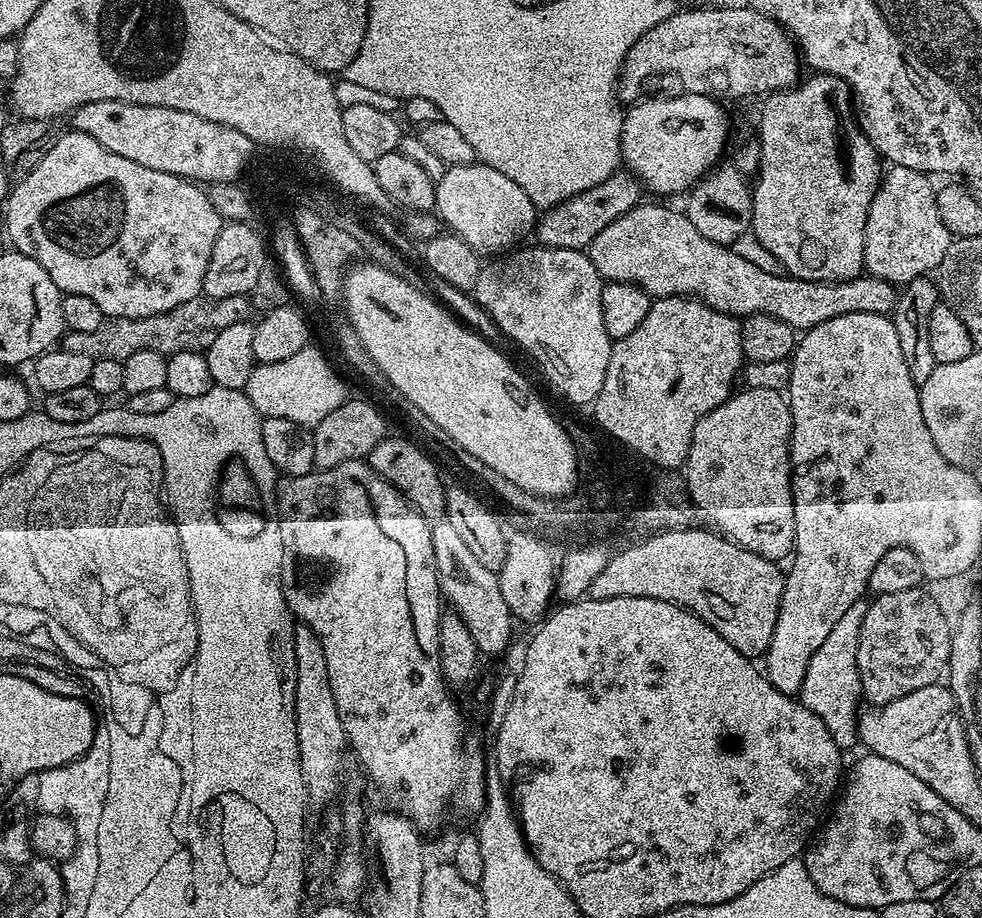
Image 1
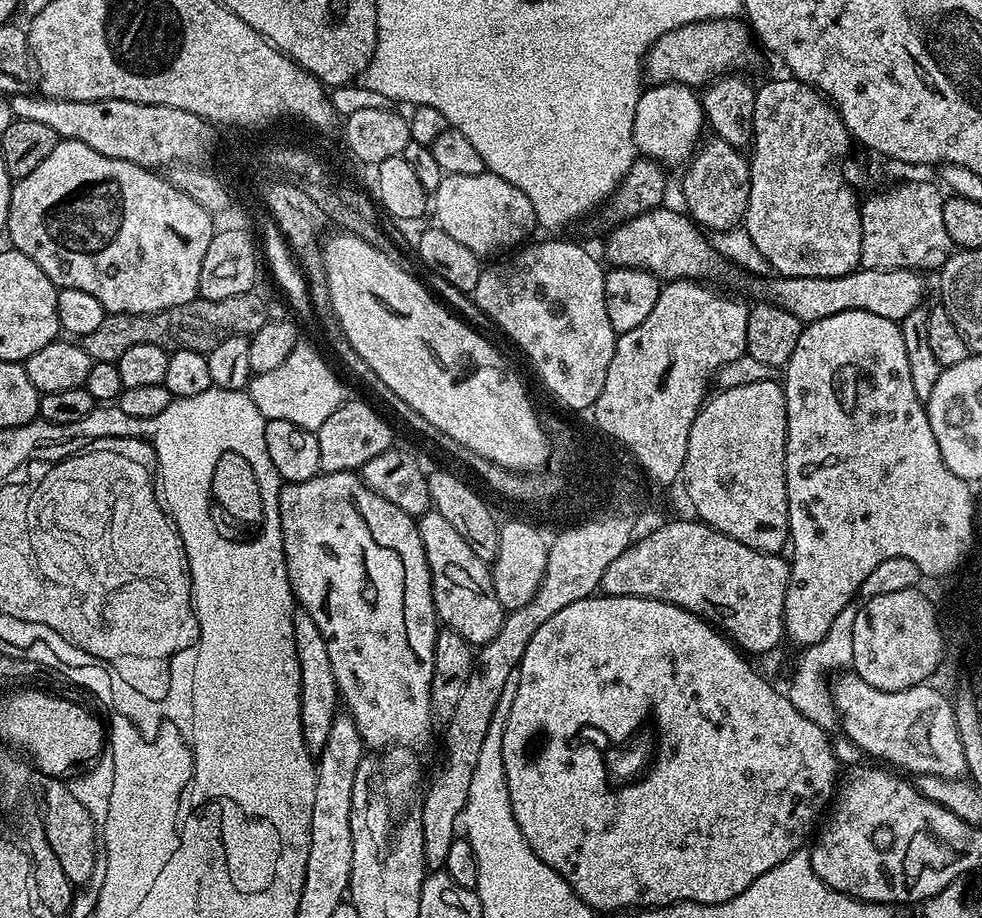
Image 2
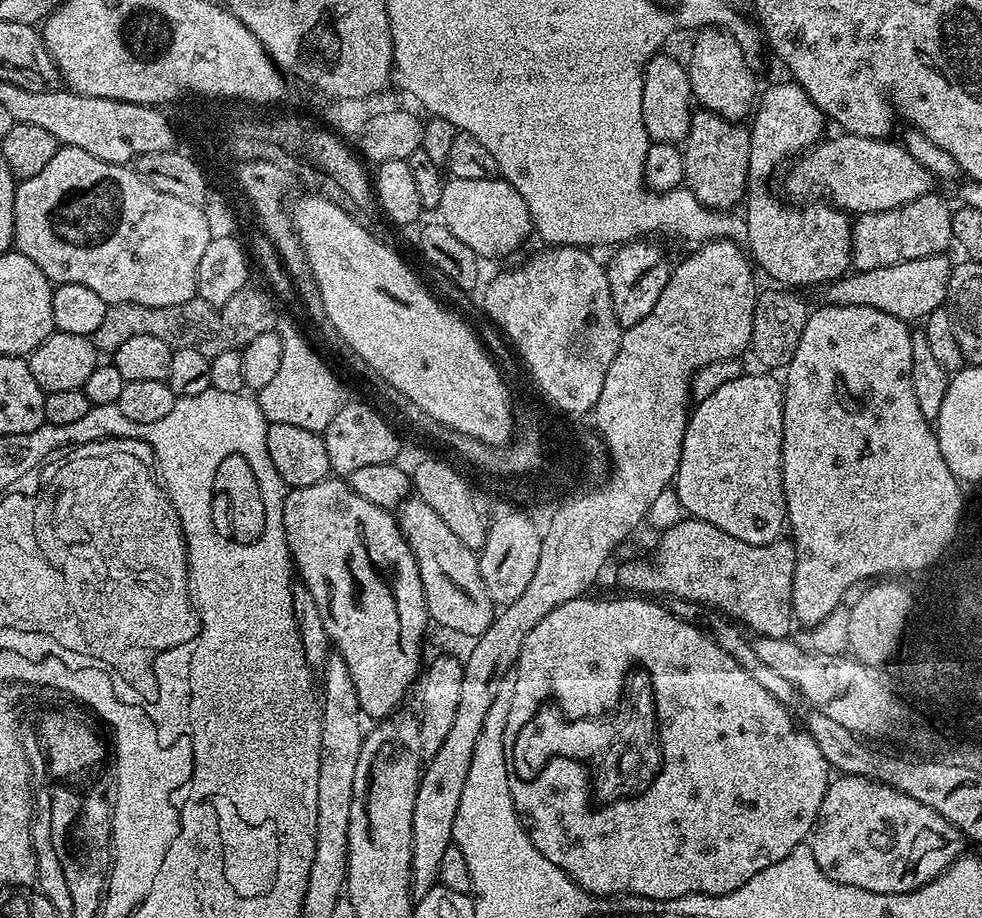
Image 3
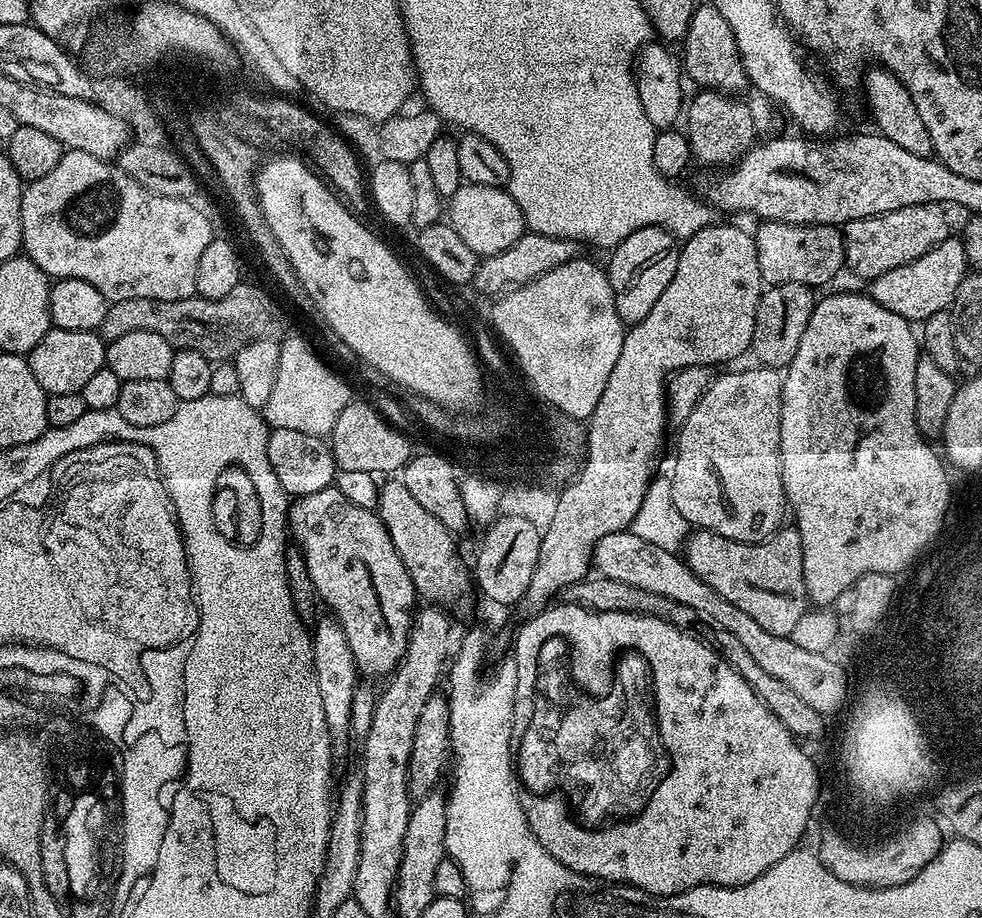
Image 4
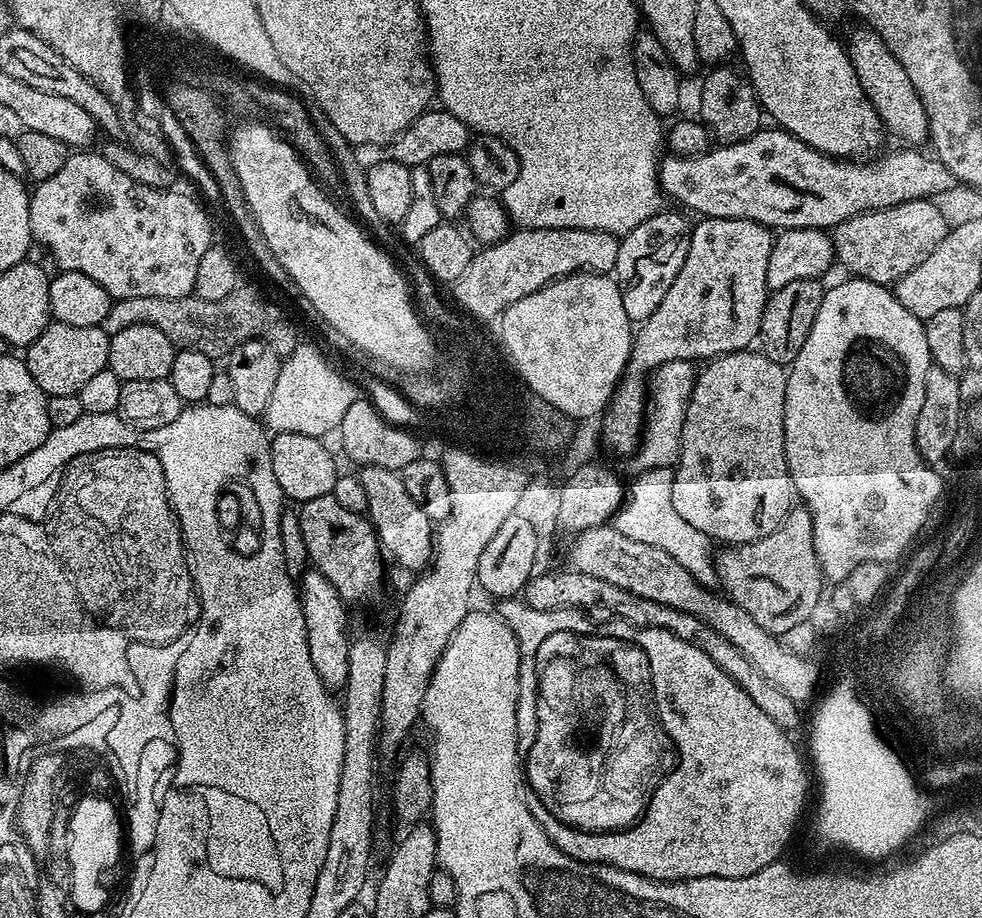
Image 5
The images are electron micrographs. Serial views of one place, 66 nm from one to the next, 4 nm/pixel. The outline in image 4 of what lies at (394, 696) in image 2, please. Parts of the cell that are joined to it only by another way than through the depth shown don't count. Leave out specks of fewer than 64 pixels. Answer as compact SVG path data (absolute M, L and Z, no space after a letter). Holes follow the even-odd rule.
M333 486L318 490L318 494L295 497L288 510L286 528L291 539L292 536L296 539L293 540L295 547L304 553L306 570L310 570L310 582L314 582L317 597L323 607L325 604L332 611L329 613L342 626L346 642L350 642L359 675L381 678L391 676L406 654L418 597L414 582L402 558L398 556L398 550L394 550L394 542L379 515L371 508L354 506L354 502L350 502Z

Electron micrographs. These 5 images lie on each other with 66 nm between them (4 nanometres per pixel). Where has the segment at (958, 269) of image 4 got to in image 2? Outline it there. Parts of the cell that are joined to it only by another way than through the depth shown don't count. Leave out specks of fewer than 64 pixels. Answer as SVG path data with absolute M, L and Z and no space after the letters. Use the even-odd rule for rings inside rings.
M859 267L855 272L842 274L838 278L802 278L786 276L767 281L771 303L790 310L801 325L812 324L830 314L846 314L846 310L866 310L866 314L878 314L878 318L901 321L910 310L921 307L924 301L924 280L919 271L910 268L898 270L874 270Z

